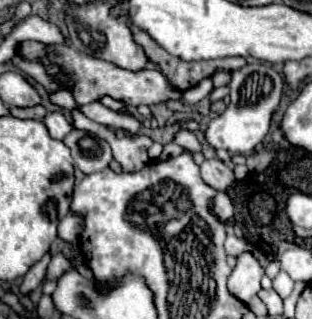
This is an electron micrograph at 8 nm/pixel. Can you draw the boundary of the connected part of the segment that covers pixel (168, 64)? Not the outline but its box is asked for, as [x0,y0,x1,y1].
[132,30,246,92]

